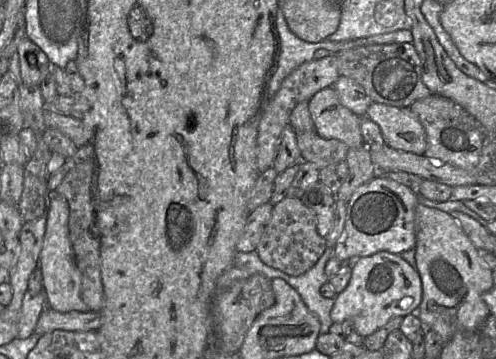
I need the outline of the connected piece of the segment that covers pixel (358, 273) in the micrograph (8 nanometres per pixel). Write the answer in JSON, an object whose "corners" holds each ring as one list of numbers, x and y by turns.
{"corners":[[381,251,358,259,347,287,334,299,332,322,348,321,365,338,393,317,416,314,422,300,422,282,418,271,400,255]]}

